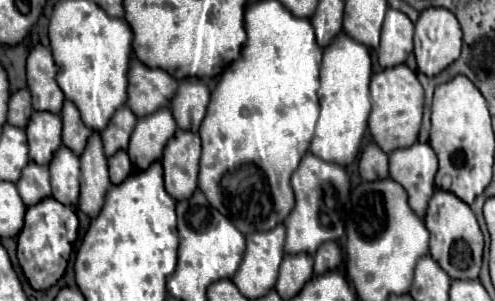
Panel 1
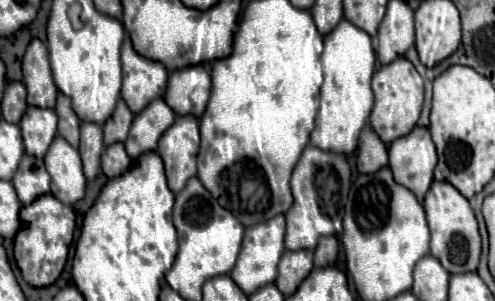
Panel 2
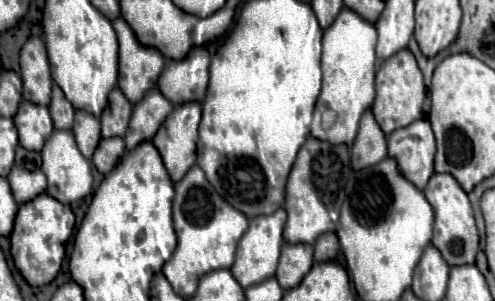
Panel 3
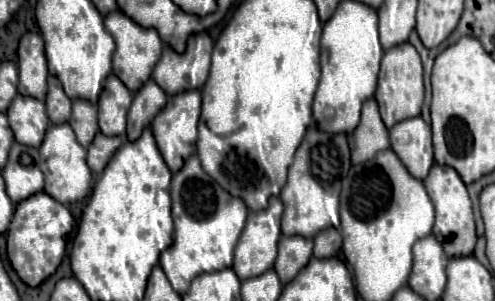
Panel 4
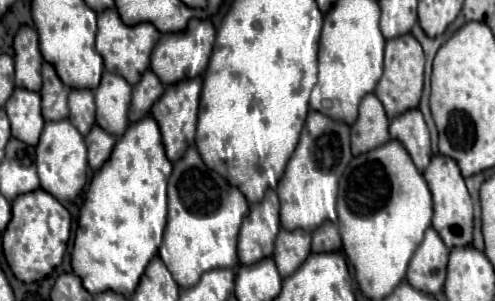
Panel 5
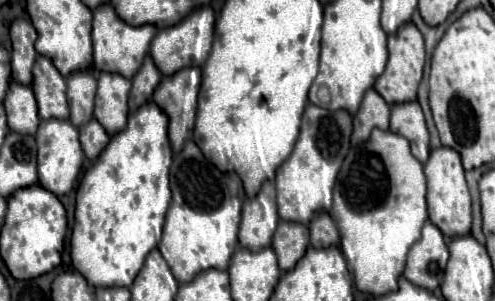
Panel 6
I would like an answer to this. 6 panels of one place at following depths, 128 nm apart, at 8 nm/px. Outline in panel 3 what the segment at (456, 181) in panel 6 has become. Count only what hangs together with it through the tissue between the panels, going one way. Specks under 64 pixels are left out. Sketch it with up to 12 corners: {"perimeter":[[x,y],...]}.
{"perimeter":[[434,174],[432,244],[450,266],[476,262],[478,232],[466,192]]}

